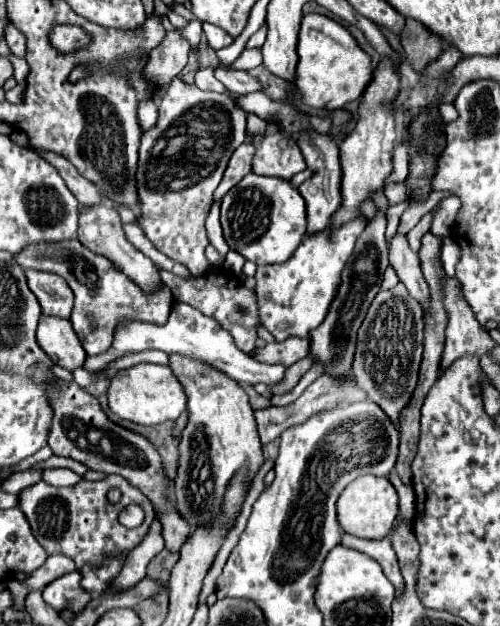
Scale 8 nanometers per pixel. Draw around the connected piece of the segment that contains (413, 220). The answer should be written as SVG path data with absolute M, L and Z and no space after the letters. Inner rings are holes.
M432 191L424 202L410 204L402 214L397 231L407 234L421 218L433 209L442 198L451 196L450 192Z

